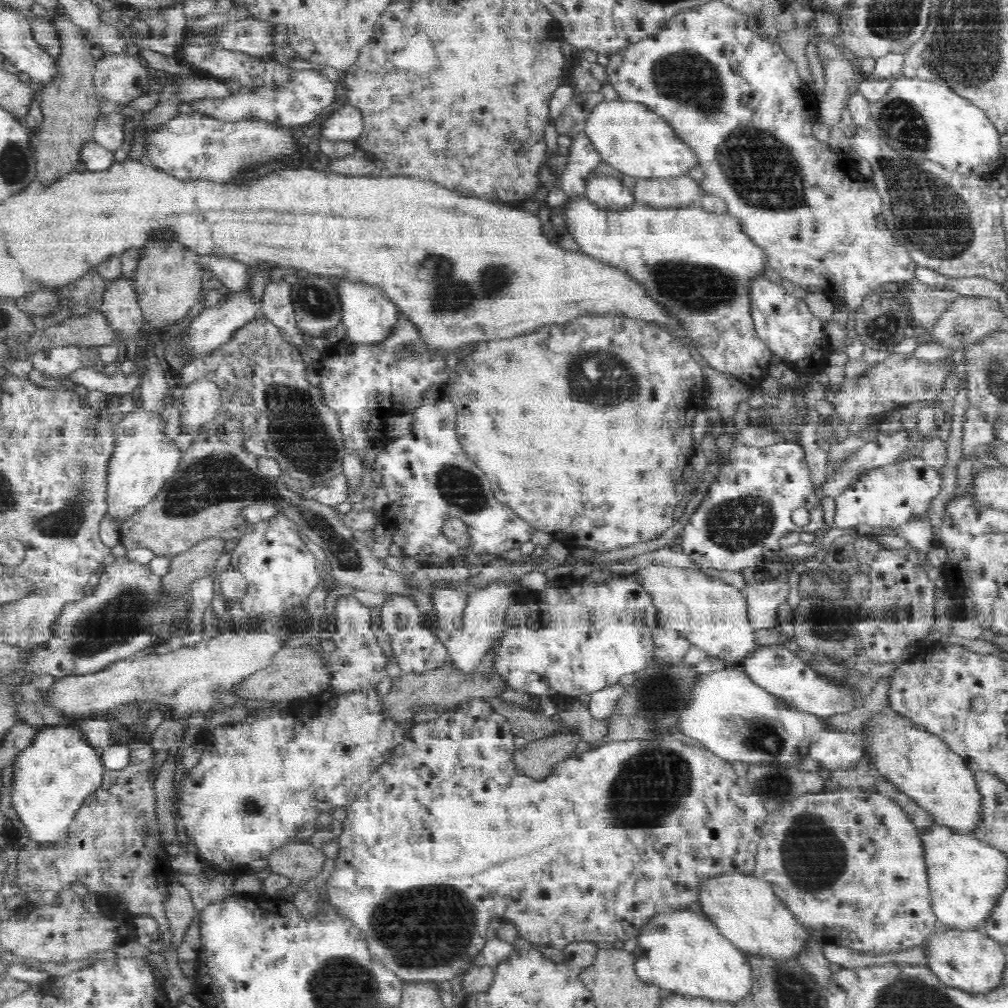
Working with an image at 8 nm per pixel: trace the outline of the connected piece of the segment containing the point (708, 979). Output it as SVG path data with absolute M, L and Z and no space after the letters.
M686 911L673 912L668 915L658 915L641 928L639 943L635 948L637 961L636 974L661 986L666 993L684 995L685 997L700 997L719 1003L735 1005L751 994L754 980L748 963L747 953L730 942L712 923L706 915Z

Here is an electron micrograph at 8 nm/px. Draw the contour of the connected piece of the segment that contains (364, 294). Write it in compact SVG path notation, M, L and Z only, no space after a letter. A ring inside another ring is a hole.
M337 280L340 299L342 299L342 305L344 305L342 314L347 341L368 348L383 345L396 332L400 320L398 306L392 303L378 288Z

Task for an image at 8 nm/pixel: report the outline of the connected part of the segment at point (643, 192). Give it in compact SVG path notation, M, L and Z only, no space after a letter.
M688 175L670 179L636 179L636 203L656 208L688 207L704 195L701 184Z

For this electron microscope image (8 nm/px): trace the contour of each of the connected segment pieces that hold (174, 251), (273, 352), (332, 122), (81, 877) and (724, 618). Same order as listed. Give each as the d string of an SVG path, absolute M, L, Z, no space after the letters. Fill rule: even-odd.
M154 240L141 252L140 262L132 278L137 304L144 315L146 324L165 327L178 323L180 318L201 302L201 290L205 283L205 265L196 253L170 240Z
M259 315L248 321L218 350L180 371L183 386L198 376L209 376L218 385L221 404L243 424L244 445L248 452L276 460L282 473L292 479L298 478L305 485L320 485L342 469L342 458L347 451L338 414L325 403L321 385L315 386L308 381L306 364L300 353L284 341L278 327L266 317Z
M350 103L336 109L324 122L321 134L328 140L354 141L364 130L362 111Z
M138 735L136 738L132 740L128 738L127 744L130 749L130 760L128 760L128 764L126 764L126 768L122 768L122 770L105 770L103 772L103 780L100 784L99 788L96 788L92 793L88 794L88 798L84 800L83 805L80 807L80 810L75 814L74 820L68 825L66 828L66 836L64 838L60 838L60 840L56 840L54 842L38 842L30 837L28 842L22 850L19 852L17 857L17 875L15 880L17 881L20 889L26 891L31 889L41 889L41 890L53 890L54 892L58 892L58 890L62 890L62 888L70 888L72 882L78 882L84 884L90 891L95 891L97 894L104 894L107 897L109 896L110 891L116 891L117 894L114 897L119 902L124 902L127 904L128 910L133 912L136 915L151 915L155 919L157 919L159 923L159 930L164 932L164 930L168 930L169 923L167 920L167 916L165 915L164 901L165 898L169 895L170 889L168 888L168 884L171 883L173 878L171 874L173 872L173 868L171 867L170 857L166 850L164 849L166 842L164 842L164 838L161 835L161 826L158 824L159 820L157 817L157 790L154 788L156 786L157 774L154 772L154 747L150 746L150 742L146 742L146 738L144 740L140 740Z
M639 564L639 569L635 566L635 570L643 587L652 595L659 612L660 626L681 632L692 645L705 651L707 657L737 663L758 649L755 628L748 618L748 603L741 585L736 588L694 569L656 565L644 567Z

